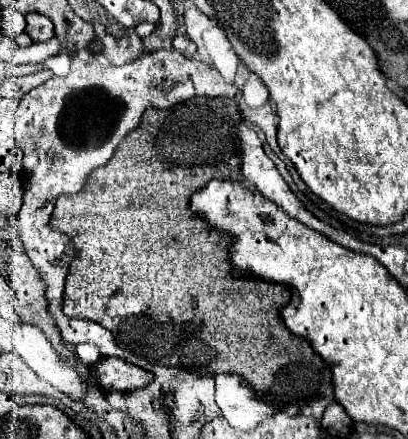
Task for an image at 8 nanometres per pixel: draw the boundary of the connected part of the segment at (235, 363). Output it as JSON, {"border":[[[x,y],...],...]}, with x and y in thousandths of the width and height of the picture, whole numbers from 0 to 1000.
{"border":[[[478,221],[468,230],[453,230],[444,239],[429,239],[409,253],[390,253],[390,248],[360,248],[346,267],[346,285],[321,298],[301,326],[282,339],[282,353],[272,358],[272,367],[243,385],[233,385],[203,431],[189,444],[154,444],[145,449],[130,494],[125,494],[125,517],[140,526],[154,526],[159,535],[174,540],[179,558],[184,558],[184,590],[169,608],[169,626],[159,636],[159,667],[154,667],[154,713],[164,722],[184,722],[184,727],[218,727],[233,731],[243,740],[252,740],[257,749],[272,754],[277,772],[292,781],[292,790],[301,790],[306,800],[321,800],[341,813],[355,813],[360,822],[390,822],[409,836],[449,836],[458,845],[473,850],[493,850],[493,854],[532,854],[532,850],[571,850],[571,854],[591,854],[596,863],[605,863],[605,872],[615,877],[620,895],[635,900],[635,909],[645,909],[659,923],[674,923],[684,932],[699,927],[748,927],[762,923],[767,913],[777,913],[782,904],[792,904],[792,891],[811,882],[811,845],[797,831],[797,822],[762,795],[757,777],[718,763],[713,754],[703,754],[703,745],[694,740],[689,722],[684,722],[684,704],[694,695],[703,695],[703,686],[713,681],[703,654],[694,649],[659,649],[650,640],[605,640],[605,636],[581,636],[561,622],[561,585],[556,585],[556,558],[561,558],[561,540],[522,526],[493,494],[483,494],[478,485],[468,485],[463,476],[463,449],[488,435],[512,408],[522,403],[542,403],[542,408],[566,408],[581,412],[591,408],[591,385],[586,385],[586,335],[581,335],[581,280],[591,280],[586,267],[586,239],[576,235],[576,226],[561,221],[527,221],[527,226],[502,226],[502,221]]]}

